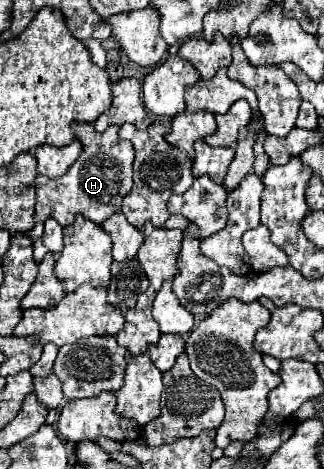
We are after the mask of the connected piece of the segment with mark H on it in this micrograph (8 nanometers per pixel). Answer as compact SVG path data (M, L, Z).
M75 123L75 137L83 145L83 153L79 159L69 167L69 171L59 179L47 179L37 177L35 189L37 189L37 203L35 203L35 225L33 231L27 231L29 239L39 239L43 233L43 223L47 217L53 217L59 221L59 225L71 225L75 215L81 213L87 219L101 223L113 213L121 211L121 201L133 187L131 179L131 165L135 159L135 151L129 141L123 141L117 137L119 127L111 125L107 131L99 133L95 131L93 123Z

